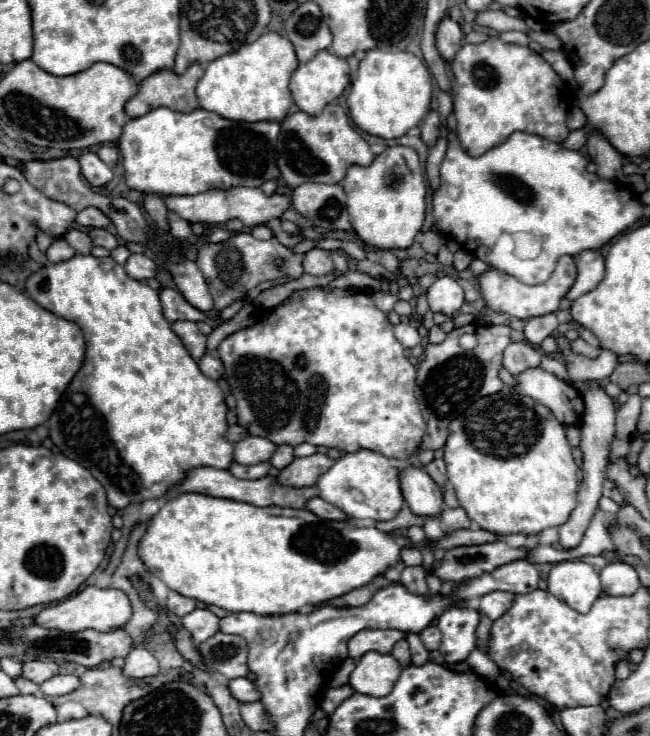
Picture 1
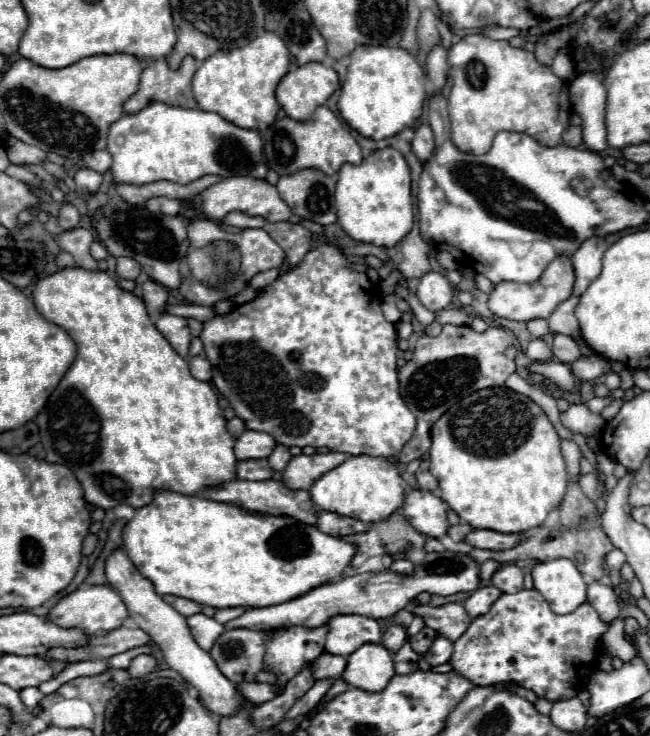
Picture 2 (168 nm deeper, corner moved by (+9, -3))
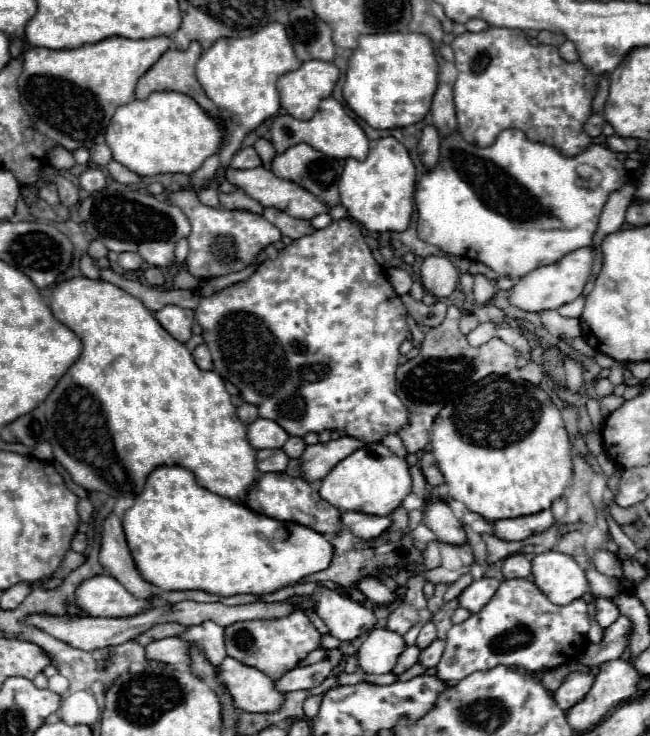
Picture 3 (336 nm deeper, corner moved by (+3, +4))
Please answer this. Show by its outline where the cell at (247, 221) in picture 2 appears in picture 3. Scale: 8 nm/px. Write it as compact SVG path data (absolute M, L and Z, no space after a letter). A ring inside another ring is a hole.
M236 189L232 193L220 193L220 203L226 207L226 209L238 209L238 211L250 211L250 213L256 213L256 215L262 215L264 207L250 199L242 189Z

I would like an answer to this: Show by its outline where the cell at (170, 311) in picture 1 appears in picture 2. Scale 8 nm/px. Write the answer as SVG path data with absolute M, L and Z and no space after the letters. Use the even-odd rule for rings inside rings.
M146 280L142 284L144 288L144 304L150 312L152 318L158 318L160 314L164 314L164 304L168 298L168 290L162 284L156 284L154 280Z

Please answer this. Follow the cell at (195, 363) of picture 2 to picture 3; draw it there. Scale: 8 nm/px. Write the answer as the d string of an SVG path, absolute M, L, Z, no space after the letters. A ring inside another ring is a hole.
M202 343L202 345L198 345L196 349L194 349L194 359L196 359L196 365L200 367L200 369L204 369L204 371L212 371L214 369L214 365L212 365L212 357L210 357L210 351L208 351L208 347Z

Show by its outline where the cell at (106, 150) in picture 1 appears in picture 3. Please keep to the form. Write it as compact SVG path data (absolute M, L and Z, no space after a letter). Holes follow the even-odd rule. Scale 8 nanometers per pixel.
M106 143L94 145L94 147L90 149L90 161L92 161L94 165L98 165L98 167L108 165L108 163L112 161L112 151L110 151L110 147L108 147Z

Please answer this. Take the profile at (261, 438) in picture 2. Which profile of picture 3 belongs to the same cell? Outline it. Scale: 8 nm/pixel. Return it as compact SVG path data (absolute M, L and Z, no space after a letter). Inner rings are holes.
M258 417L254 423L248 425L248 441L254 449L276 449L282 447L288 439L288 433L270 419Z

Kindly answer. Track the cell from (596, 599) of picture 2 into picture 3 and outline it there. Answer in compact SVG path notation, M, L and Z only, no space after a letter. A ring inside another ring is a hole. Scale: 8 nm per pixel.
M598 597L594 599L594 607L596 607L596 621L600 627L610 627L618 617L620 617L620 609L616 607L616 603L608 597Z

